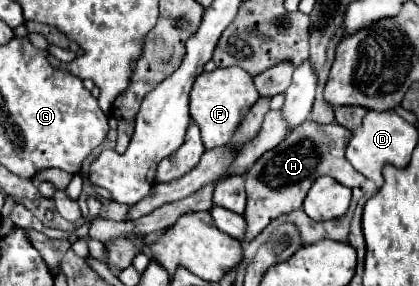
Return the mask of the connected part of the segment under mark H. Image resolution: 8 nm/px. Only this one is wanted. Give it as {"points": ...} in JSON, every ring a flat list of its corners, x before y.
{"points":[[307,119,301,123,301,127,289,131,289,135,281,141,281,145,273,147,257,163,251,167,251,171,245,175,245,187,247,187,247,235,245,241,255,239,267,225,269,221,297,211,303,205,303,199,309,191,309,187,315,183,317,177,329,175,337,179,345,187,361,187,365,177,349,165,345,159,345,147,349,141,351,131,341,127,339,123,329,123,329,125,319,125]]}

